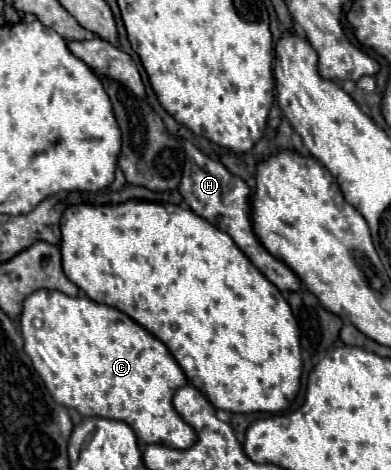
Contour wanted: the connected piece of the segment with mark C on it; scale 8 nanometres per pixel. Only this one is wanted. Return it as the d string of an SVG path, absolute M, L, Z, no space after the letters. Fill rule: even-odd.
M37 290L23 304L23 310L20 316L20 328L23 338L25 338L25 352L31 358L35 370L43 378L43 382L45 382L47 390L51 392L51 396L55 398L55 402L59 402L59 404L63 404L67 408L75 408L83 416L101 416L101 418L123 420L123 422L127 422L135 430L135 434L137 434L137 438L139 438L141 444L163 444L163 446L169 446L169 448L189 448L189 446L195 444L195 440L197 440L195 430L173 408L173 394L175 394L175 390L187 384L185 372L181 370L181 366L177 366L177 360L171 356L171 352L167 350L167 346L157 336L153 336L147 328L143 328L141 324L137 324L135 320L131 320L121 310L117 310L113 306L107 306L107 304L97 304L91 298L73 298L73 296L67 296L67 294L59 292L59 290Z

